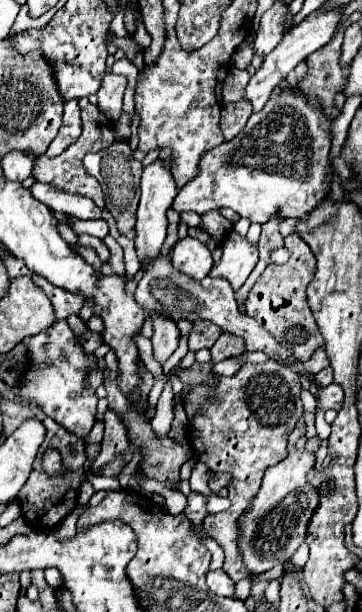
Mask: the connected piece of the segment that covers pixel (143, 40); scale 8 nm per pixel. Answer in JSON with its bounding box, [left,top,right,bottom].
[132,17,151,50]

